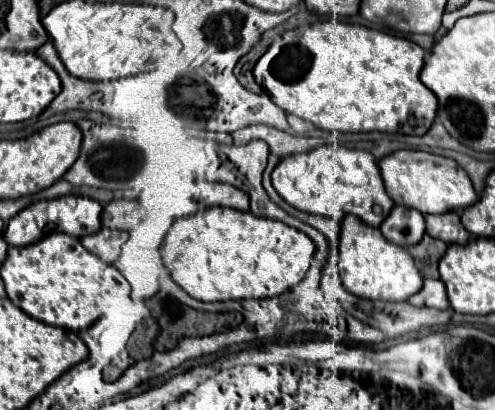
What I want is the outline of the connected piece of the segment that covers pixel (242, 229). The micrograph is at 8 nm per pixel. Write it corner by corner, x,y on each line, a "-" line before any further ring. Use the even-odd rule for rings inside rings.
221,207
177,219
161,245
161,257
173,281
199,301
277,297
289,291
291,287
295,287
303,279
303,275
309,269
313,251
315,245
305,233
281,221
255,217
253,213
245,213
237,209
221,209

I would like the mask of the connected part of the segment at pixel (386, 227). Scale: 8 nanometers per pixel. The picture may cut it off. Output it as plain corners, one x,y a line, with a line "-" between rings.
395,205
387,219
381,223
381,233
395,245
411,247
419,243
425,233
425,217
419,211

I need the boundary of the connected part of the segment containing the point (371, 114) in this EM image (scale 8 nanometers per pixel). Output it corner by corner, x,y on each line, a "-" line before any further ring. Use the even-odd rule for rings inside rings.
331,19
283,33
257,61
253,75
285,113
311,121
319,129
423,135
433,123
437,97
421,83
421,67
417,43

